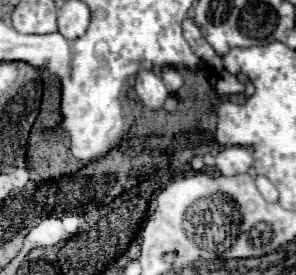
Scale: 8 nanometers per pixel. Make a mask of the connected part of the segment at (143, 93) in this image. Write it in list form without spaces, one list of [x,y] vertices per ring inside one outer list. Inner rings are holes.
[[[143,70],[137,74],[135,92],[149,110],[161,110],[165,104],[165,98],[169,96],[163,80],[151,70]]]

